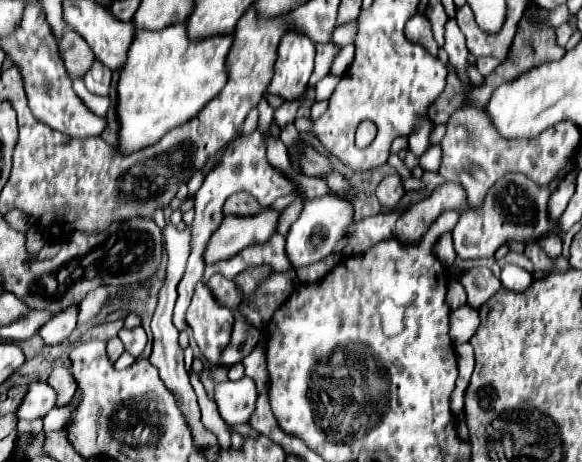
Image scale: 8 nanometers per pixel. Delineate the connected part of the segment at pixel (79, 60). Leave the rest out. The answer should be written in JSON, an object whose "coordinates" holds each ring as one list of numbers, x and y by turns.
{"coordinates":[[74,31,64,33,58,45,58,51,62,55,62,61,70,79,82,79,94,61,94,55,90,53,90,49,86,49,82,37,78,37,78,33]]}

